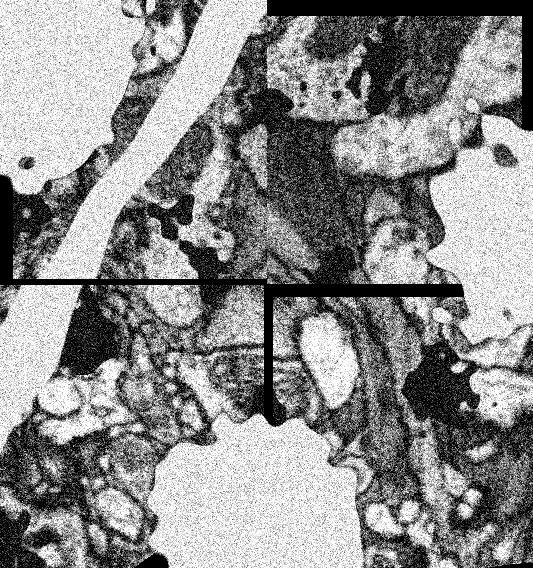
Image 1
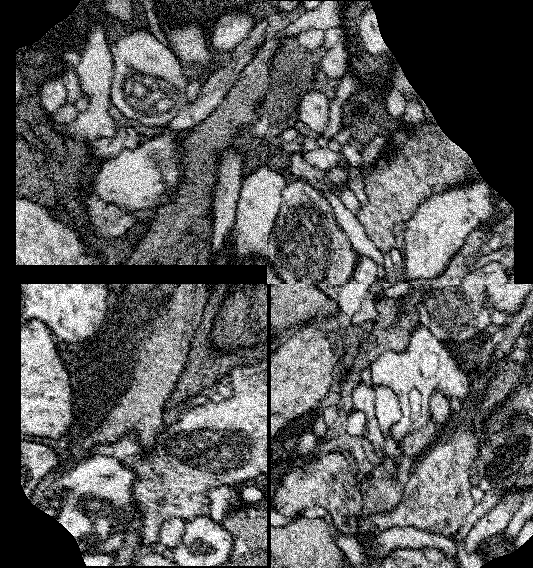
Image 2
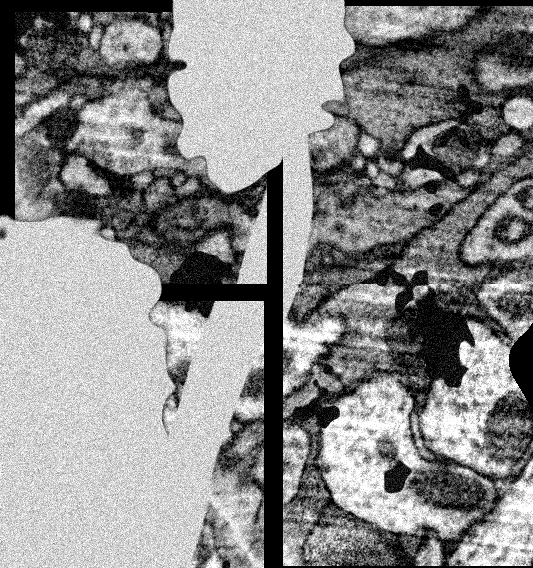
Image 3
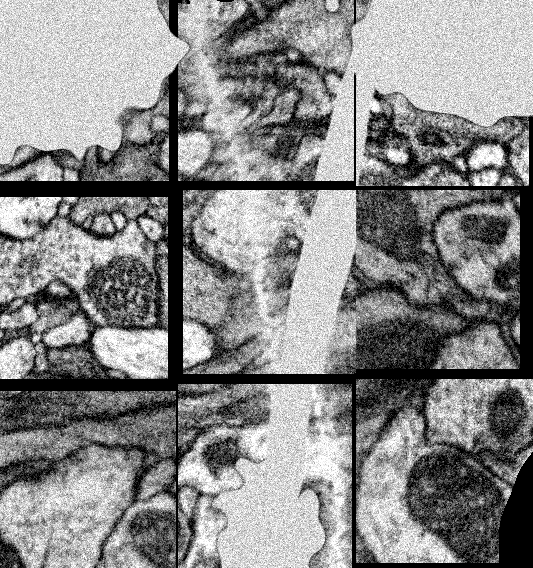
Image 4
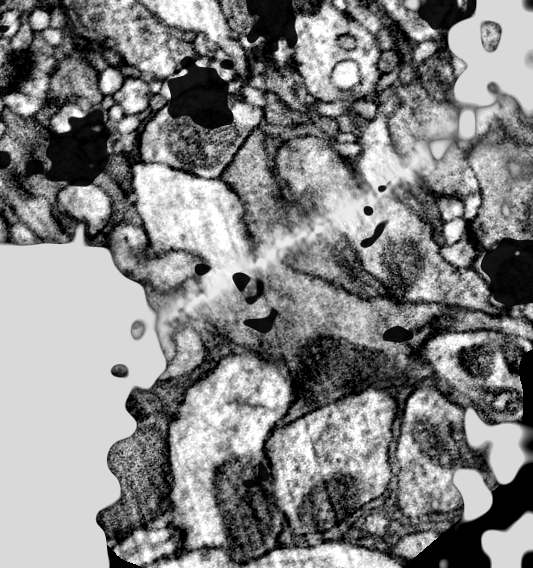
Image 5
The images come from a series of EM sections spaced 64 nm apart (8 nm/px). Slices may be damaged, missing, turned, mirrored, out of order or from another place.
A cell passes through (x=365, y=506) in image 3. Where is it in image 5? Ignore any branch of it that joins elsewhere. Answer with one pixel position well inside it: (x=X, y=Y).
(x=222, y=496)

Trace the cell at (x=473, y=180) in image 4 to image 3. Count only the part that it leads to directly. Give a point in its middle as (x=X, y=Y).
(x=469, y=179)

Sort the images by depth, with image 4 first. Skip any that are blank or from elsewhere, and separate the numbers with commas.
4, 1, 2, 5, 3

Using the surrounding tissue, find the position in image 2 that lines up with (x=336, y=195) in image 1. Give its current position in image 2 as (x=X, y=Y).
(x=120, y=304)

